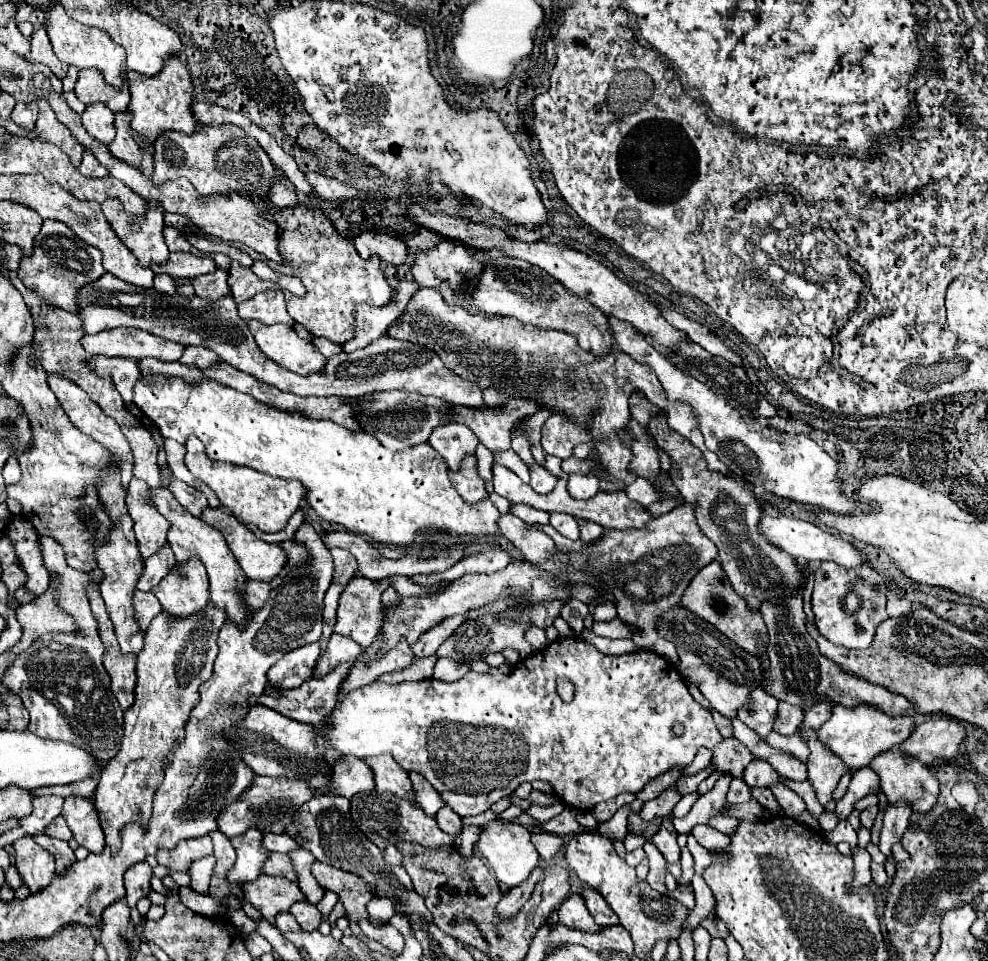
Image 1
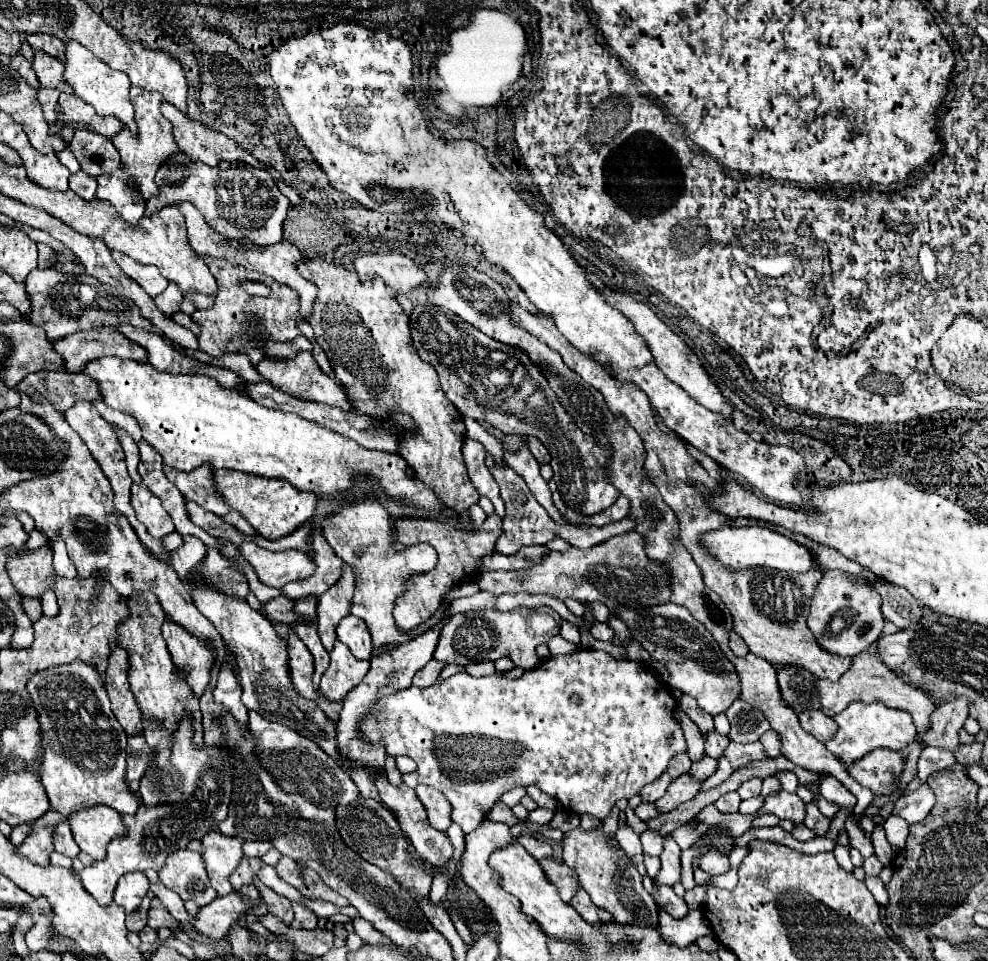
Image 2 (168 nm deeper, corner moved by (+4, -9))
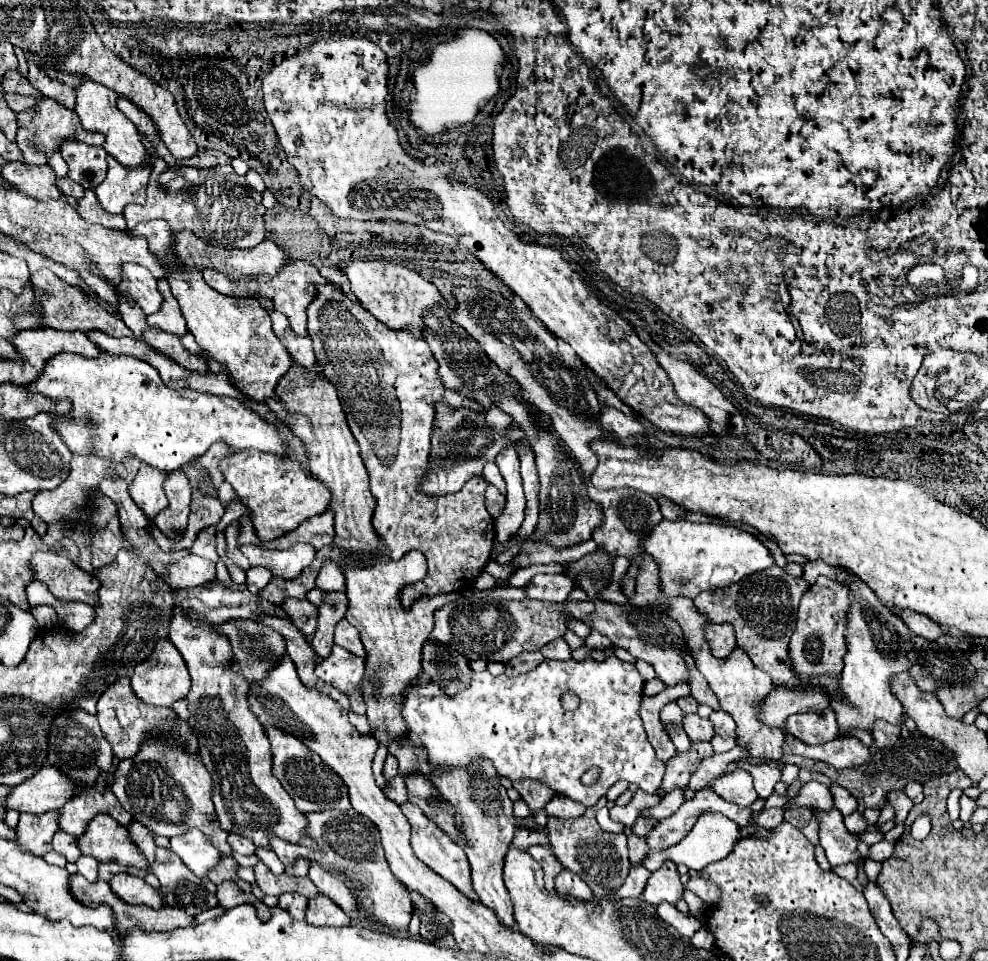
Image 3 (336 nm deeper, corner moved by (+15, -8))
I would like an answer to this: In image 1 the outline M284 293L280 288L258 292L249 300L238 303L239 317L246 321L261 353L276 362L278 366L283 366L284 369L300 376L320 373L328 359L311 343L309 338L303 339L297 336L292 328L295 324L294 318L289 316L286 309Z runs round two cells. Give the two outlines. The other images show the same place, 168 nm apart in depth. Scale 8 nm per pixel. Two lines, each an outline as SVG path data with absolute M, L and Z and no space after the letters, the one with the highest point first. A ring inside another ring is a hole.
M280 288L258 292L249 300L238 303L239 317L244 321L254 319L268 325L284 323L293 326L294 318L286 309L284 293Z
M254 319L246 323L261 353L278 366L300 376L309 376L323 370L328 359L309 338L297 336L292 326L284 323L268 325Z

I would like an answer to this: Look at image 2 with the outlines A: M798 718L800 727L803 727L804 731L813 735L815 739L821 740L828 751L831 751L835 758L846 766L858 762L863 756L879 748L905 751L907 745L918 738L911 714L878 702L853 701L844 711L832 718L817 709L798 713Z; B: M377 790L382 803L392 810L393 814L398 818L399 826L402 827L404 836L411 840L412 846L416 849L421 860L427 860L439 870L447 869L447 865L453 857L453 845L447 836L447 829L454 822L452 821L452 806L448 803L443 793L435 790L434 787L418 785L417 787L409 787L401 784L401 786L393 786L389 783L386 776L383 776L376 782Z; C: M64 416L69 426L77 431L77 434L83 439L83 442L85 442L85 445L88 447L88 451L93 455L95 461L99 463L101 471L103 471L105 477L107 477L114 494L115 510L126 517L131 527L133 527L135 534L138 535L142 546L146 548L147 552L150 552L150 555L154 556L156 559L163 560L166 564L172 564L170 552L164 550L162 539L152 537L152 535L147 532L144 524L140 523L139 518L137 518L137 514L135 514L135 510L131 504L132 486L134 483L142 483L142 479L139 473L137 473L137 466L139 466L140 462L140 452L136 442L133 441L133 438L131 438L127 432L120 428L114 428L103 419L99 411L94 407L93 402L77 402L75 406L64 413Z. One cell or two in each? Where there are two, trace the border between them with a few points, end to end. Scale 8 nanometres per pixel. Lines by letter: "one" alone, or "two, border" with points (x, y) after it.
A: two, border (832, 718), (837, 730), (823, 743)
B: two, border (414, 788), (416, 796), (426, 810), (428, 822), (444, 832)
C: two, border (115, 428), (115, 434), (119, 439), (125, 457), (128, 475), (134, 482)

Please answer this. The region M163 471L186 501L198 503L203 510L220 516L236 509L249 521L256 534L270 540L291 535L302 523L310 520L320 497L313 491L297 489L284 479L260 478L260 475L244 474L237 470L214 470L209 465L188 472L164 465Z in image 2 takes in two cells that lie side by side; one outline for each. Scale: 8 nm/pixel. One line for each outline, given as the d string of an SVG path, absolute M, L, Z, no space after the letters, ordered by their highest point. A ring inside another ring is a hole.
M164 465L163 471L171 484L181 491L186 501L198 503L203 510L211 511L214 515L224 516L229 513L230 508L223 494L216 490L214 469L211 466L204 465L182 472Z
M214 470L216 490L223 494L230 509L236 509L264 539L276 540L291 535L302 523L313 517L320 496L302 491L284 479L260 478L237 470Z

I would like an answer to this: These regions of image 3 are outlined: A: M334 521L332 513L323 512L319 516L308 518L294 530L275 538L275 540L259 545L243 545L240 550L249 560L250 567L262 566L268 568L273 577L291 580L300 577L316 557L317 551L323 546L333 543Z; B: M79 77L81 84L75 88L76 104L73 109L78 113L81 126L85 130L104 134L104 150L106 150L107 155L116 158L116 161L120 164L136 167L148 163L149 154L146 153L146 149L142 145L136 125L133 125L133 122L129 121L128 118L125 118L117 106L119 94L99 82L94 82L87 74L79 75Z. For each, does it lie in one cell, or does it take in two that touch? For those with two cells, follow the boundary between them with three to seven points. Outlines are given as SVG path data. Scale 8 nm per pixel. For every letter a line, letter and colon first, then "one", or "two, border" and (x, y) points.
A: two, border (263, 545), (276, 549), (286, 549), (291, 545), (303, 542), (317, 550)
B: one

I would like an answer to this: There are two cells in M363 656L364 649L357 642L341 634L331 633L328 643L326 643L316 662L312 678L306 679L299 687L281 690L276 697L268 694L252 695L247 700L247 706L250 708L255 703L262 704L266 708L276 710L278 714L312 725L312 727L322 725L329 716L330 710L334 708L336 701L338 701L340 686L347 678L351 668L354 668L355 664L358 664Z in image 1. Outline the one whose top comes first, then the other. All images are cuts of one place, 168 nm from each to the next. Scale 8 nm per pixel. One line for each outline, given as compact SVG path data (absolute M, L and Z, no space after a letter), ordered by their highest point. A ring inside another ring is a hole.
M331 633L328 643L316 662L313 676L323 677L331 673L331 670L335 669L339 663L361 659L363 656L364 649L357 642L341 634Z
M355 659L354 661L339 663L335 669L331 670L331 673L323 677L313 676L312 678L306 679L299 687L281 690L276 697L268 694L261 696L252 695L247 700L247 706L250 708L255 703L262 704L266 708L276 710L278 714L292 718L292 720L303 722L304 724L312 725L312 727L322 725L326 721L327 716L329 716L330 710L334 708L336 701L338 701L340 686L345 681L345 678L347 678L351 668L354 668L355 664L358 664L360 661L361 659Z

